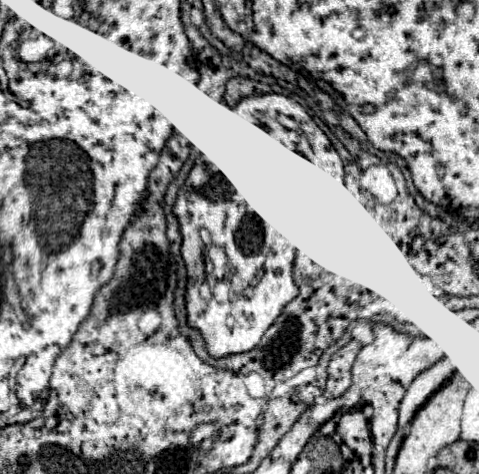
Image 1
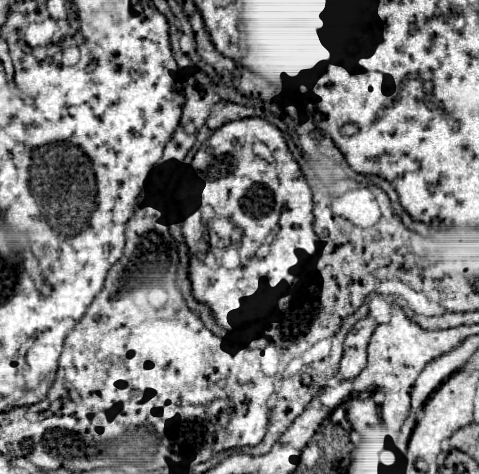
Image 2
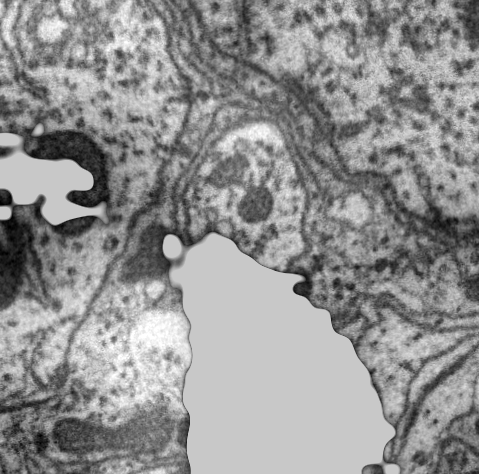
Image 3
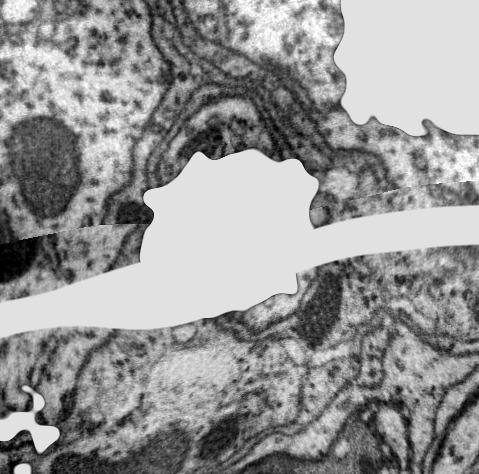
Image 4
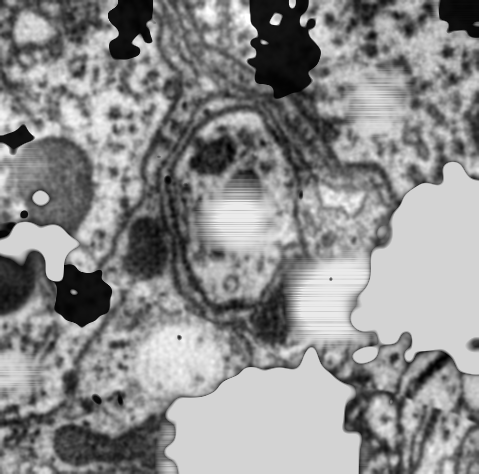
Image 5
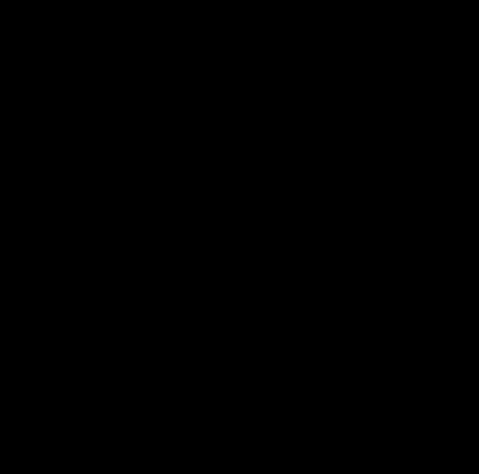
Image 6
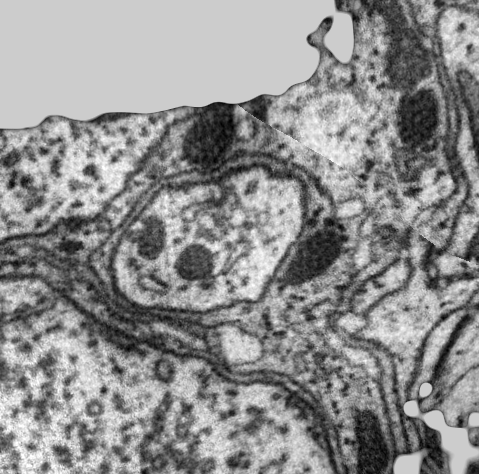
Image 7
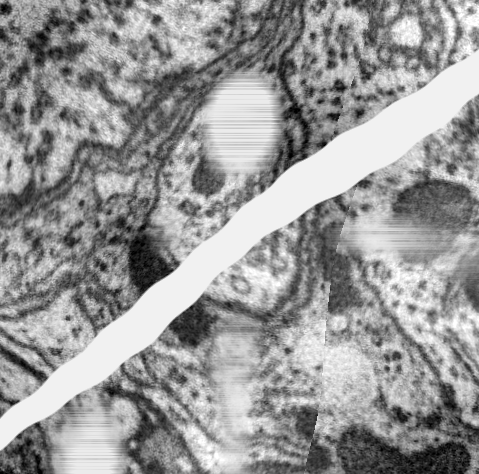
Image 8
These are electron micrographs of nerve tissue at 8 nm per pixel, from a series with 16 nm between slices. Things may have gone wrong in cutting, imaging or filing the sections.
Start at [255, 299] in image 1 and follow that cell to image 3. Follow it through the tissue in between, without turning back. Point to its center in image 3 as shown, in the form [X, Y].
[267, 205]

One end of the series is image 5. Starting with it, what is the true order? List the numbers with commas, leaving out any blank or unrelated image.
5, 8, 4, 3, 1, 2, 7

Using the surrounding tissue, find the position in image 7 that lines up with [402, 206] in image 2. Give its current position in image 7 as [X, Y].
[260, 381]

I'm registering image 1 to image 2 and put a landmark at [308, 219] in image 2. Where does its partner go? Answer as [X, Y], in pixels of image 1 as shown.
[289, 265]

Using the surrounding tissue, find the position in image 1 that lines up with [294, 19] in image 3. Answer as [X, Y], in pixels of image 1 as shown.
[293, 6]

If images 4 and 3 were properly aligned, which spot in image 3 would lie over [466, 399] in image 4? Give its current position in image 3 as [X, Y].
[444, 369]

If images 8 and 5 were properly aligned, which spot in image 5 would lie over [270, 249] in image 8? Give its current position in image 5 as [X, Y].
[203, 243]

